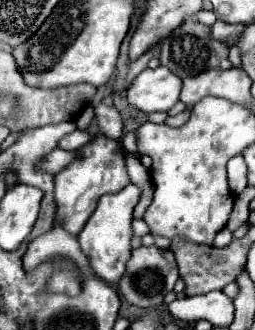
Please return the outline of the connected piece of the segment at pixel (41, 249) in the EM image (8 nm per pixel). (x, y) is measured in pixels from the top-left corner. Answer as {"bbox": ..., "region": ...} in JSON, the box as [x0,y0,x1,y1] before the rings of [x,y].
{"bbox":[24,225,90,271],"region":[[[56,225],[52,231],[48,231],[46,235],[38,237],[36,241],[30,243],[28,253],[24,255],[24,269],[30,271],[52,255],[68,255],[74,259],[74,263],[80,269],[86,269],[90,265],[88,257],[82,255],[78,239],[72,237],[70,233],[66,233],[60,225]]]}

